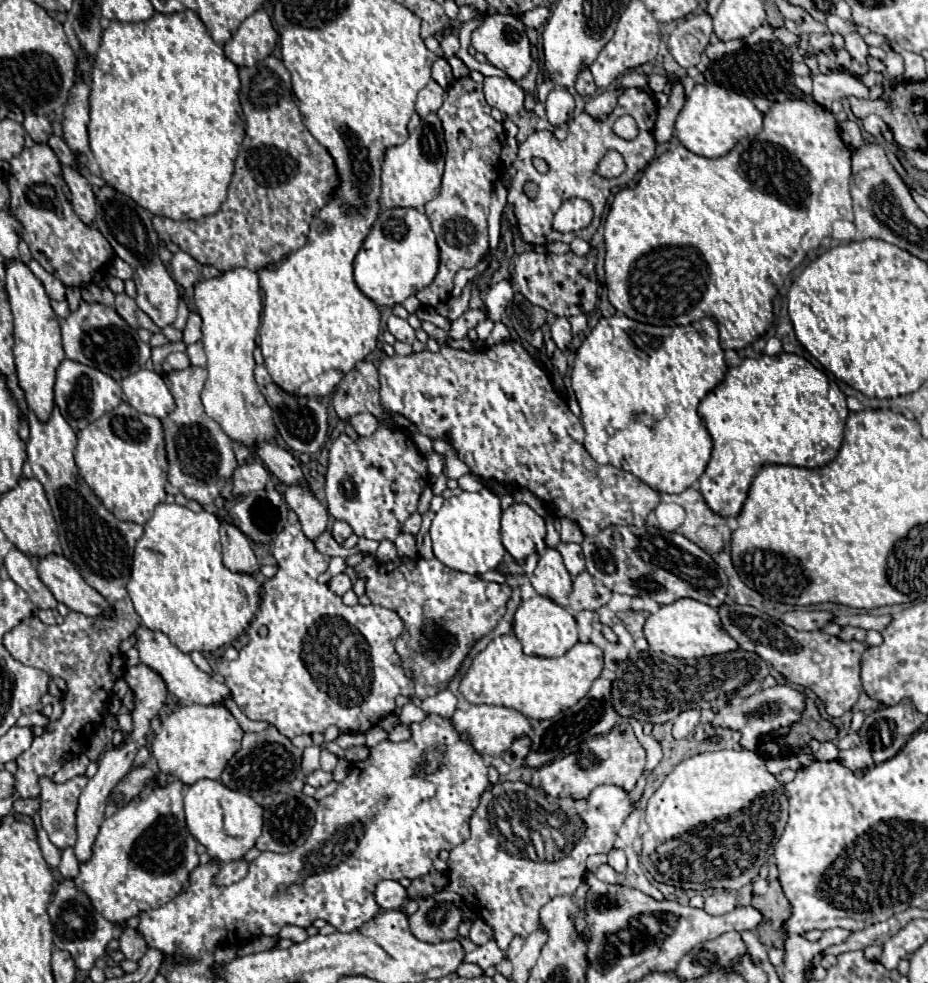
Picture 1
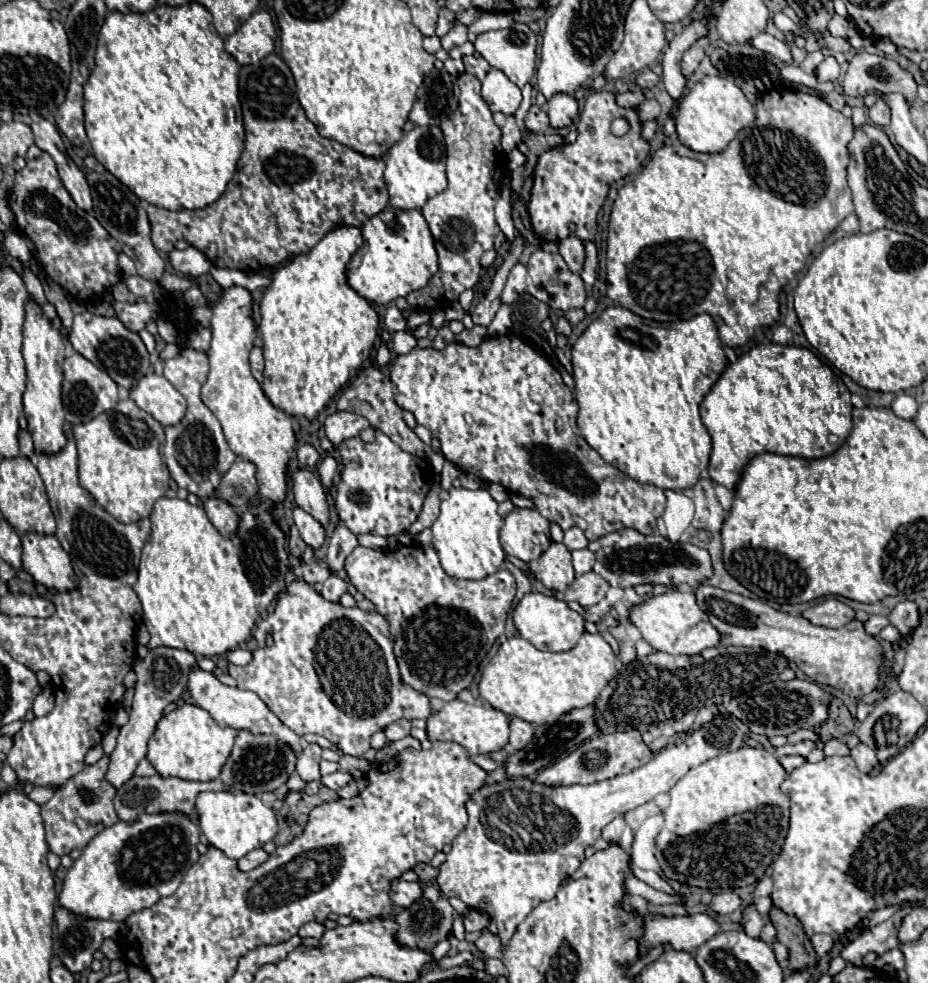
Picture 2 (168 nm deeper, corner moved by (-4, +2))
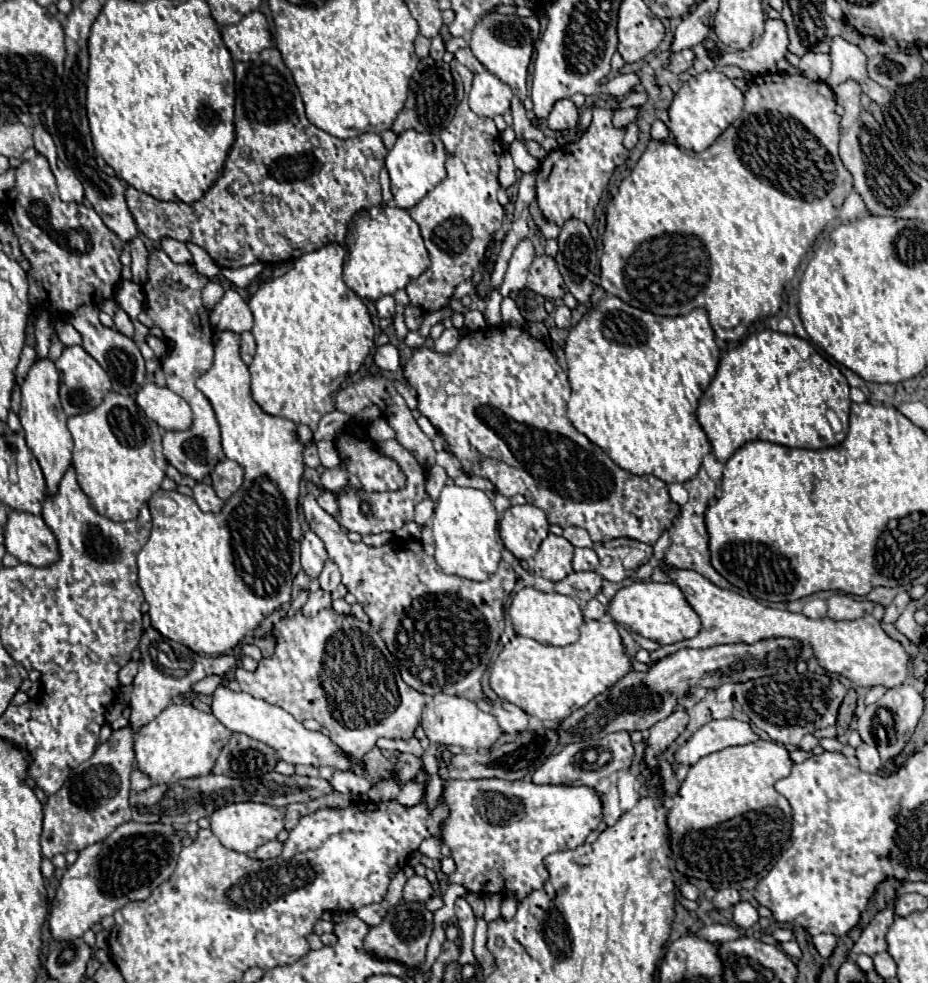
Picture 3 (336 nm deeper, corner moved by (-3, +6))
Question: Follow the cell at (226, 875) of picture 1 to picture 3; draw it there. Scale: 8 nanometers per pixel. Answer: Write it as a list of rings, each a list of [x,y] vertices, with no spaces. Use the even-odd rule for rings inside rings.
[[[271,840],[271,842],[263,844],[263,846],[259,846],[259,848],[253,852],[253,858],[257,858],[257,860],[267,860],[267,858],[275,858],[275,856],[279,856],[279,854],[281,854],[281,842]]]

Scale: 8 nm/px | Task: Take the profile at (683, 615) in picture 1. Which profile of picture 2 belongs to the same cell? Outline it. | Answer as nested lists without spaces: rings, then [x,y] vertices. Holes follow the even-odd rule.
[[[670,588],[660,596],[650,596],[642,604],[630,608],[630,622],[640,630],[642,638],[658,652],[666,654],[698,654],[704,648],[712,648],[720,644],[718,630],[710,624],[708,616],[698,608],[696,596],[692,592],[680,592]]]

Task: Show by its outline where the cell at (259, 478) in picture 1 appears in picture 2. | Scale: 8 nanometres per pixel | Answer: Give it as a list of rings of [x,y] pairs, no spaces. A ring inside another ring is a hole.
[[[236,458],[232,468],[220,478],[218,492],[232,506],[246,506],[256,494],[256,466],[242,458]]]

